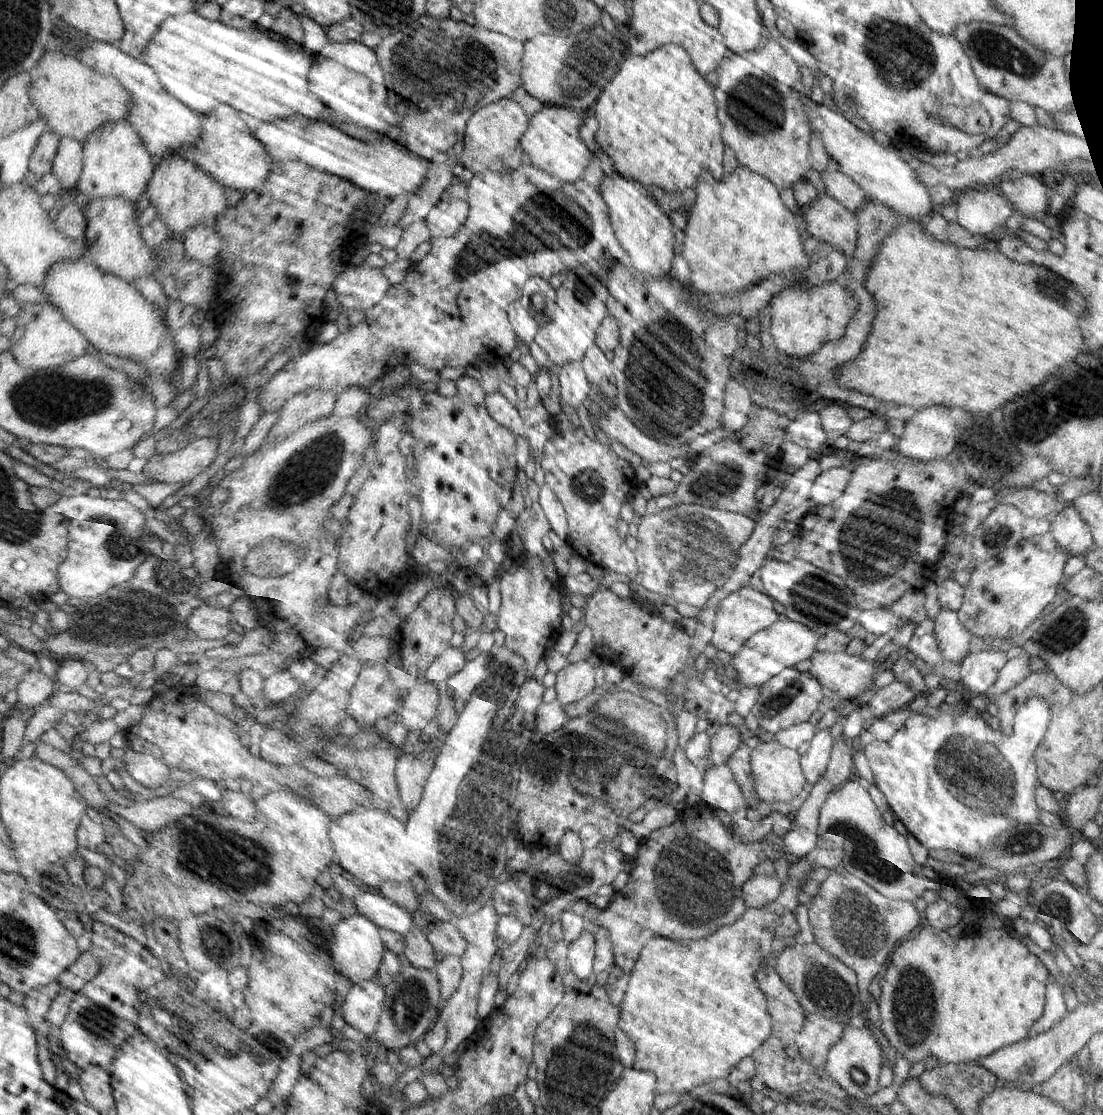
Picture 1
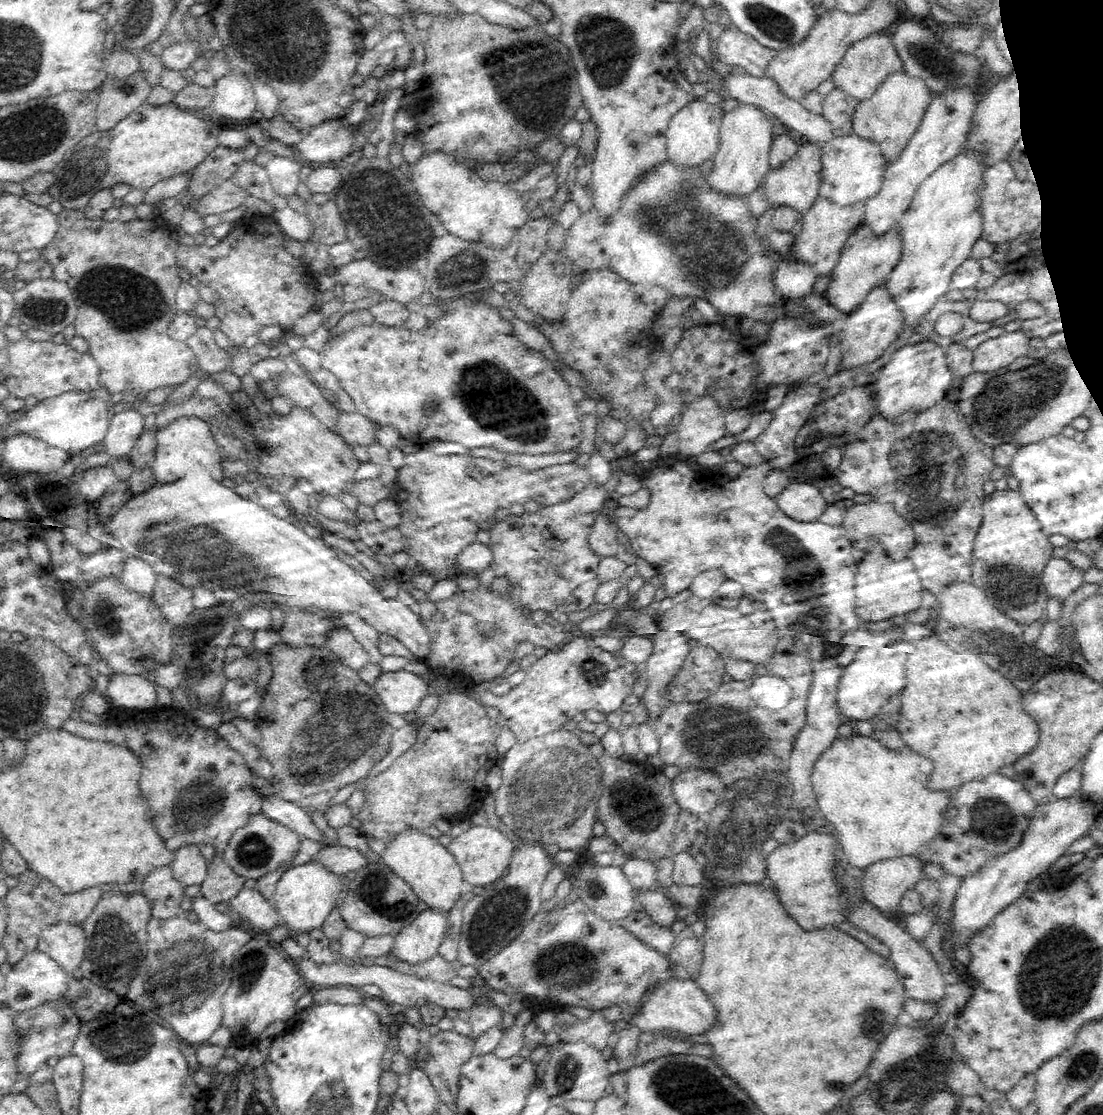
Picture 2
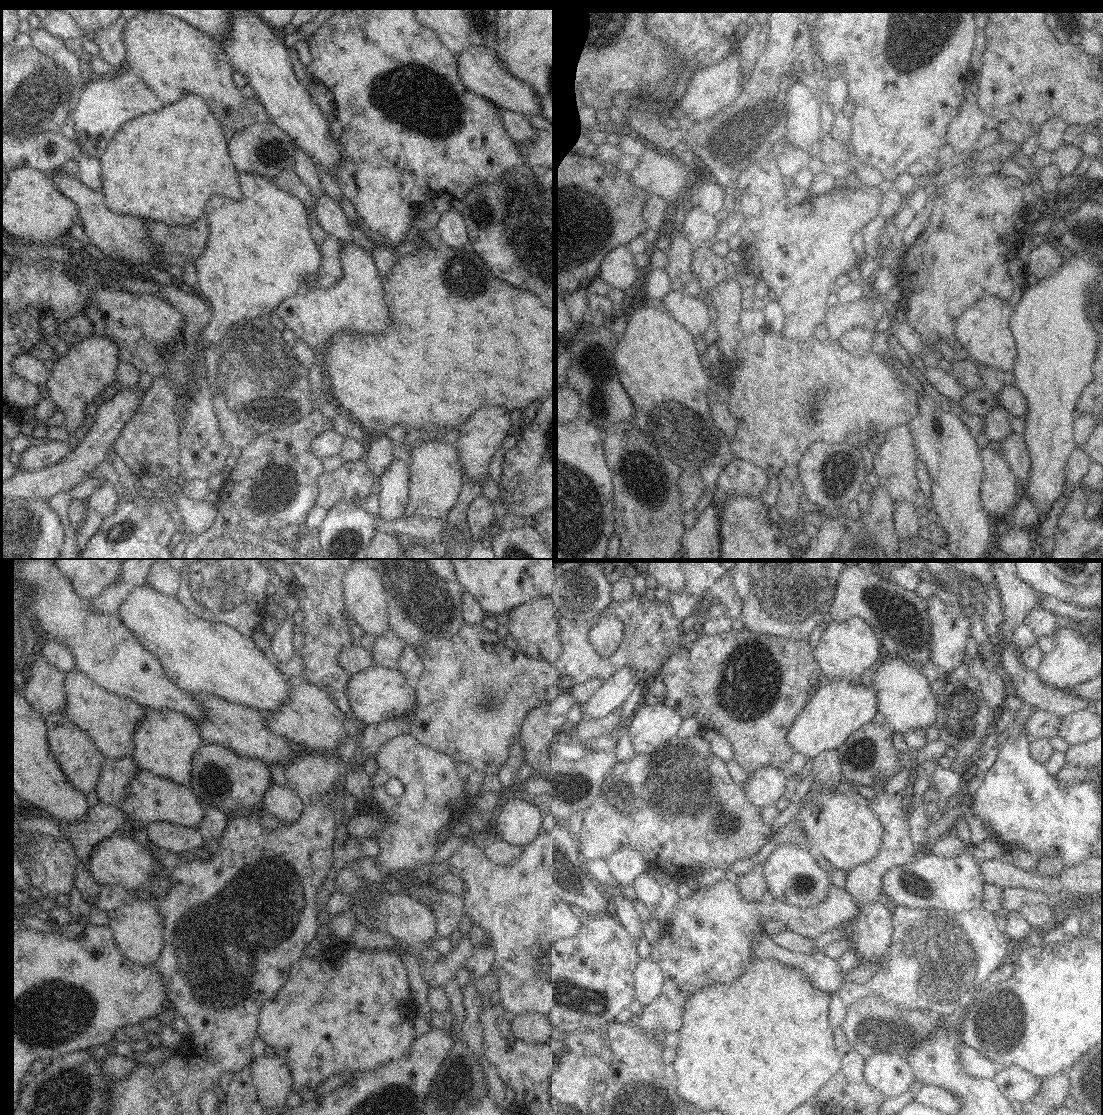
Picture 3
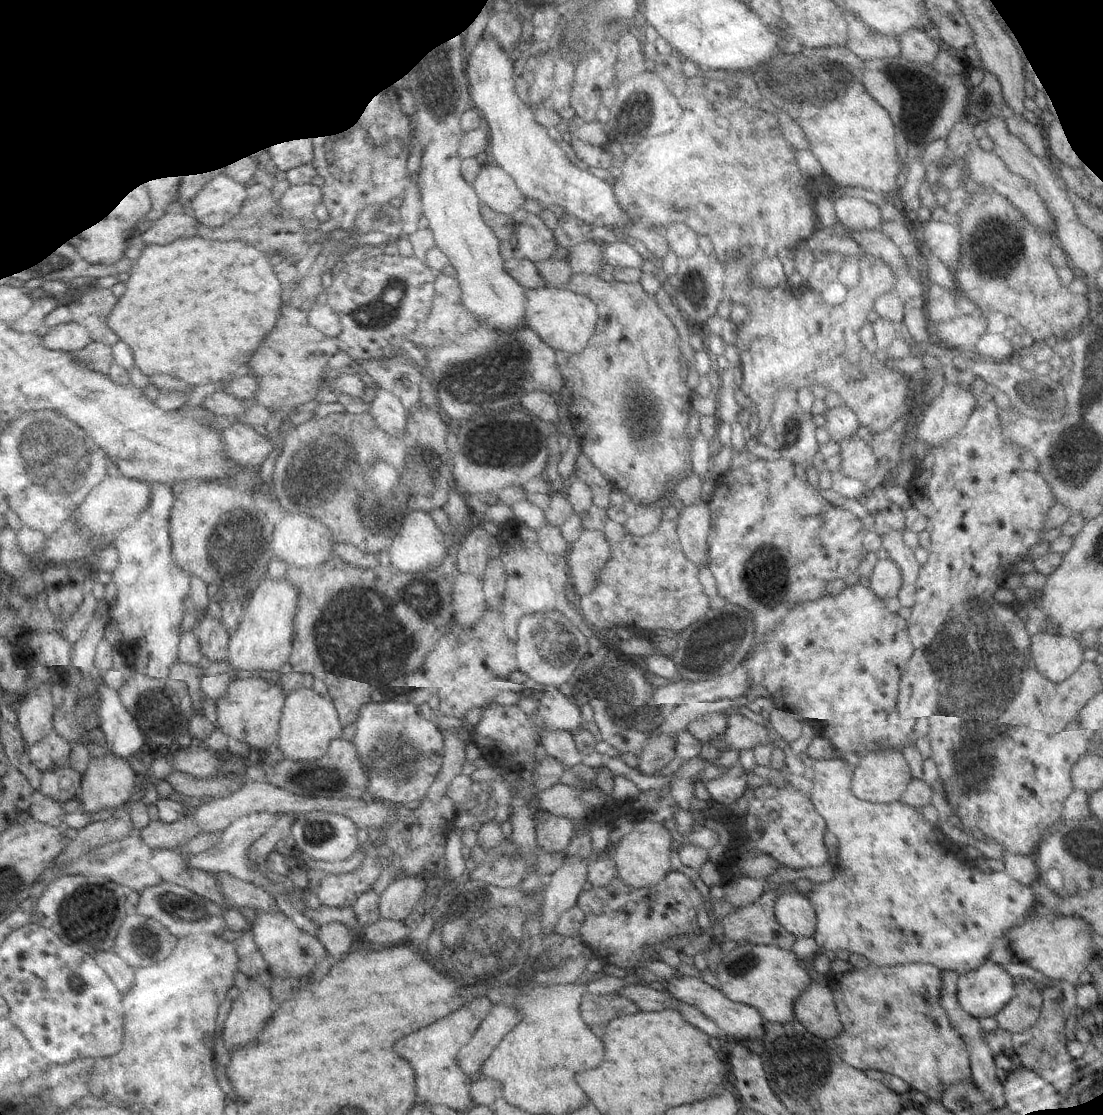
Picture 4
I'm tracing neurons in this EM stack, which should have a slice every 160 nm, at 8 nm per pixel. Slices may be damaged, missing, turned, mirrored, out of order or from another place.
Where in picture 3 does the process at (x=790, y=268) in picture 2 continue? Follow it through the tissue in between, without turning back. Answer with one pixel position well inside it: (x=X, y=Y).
(x=281, y=801)

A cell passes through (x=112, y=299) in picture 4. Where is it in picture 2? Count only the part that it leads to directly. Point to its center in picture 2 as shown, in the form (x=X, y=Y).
(x=33, y=903)

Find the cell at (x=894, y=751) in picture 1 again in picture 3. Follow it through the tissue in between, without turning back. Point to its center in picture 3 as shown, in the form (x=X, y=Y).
(x=1028, y=809)

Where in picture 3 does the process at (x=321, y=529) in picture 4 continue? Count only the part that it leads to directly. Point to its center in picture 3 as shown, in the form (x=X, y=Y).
(x=764, y=788)

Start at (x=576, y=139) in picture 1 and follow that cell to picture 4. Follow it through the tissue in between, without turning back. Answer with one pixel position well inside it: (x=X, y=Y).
(x=764, y=977)

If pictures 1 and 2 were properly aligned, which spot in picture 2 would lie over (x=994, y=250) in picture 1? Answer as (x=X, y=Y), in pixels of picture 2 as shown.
(x=862, y=1070)

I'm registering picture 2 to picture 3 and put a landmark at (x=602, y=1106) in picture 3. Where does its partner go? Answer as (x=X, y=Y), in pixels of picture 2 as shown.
(x=7, y=646)

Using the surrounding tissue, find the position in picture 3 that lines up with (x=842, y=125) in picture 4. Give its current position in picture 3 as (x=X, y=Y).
(x=654, y=381)

